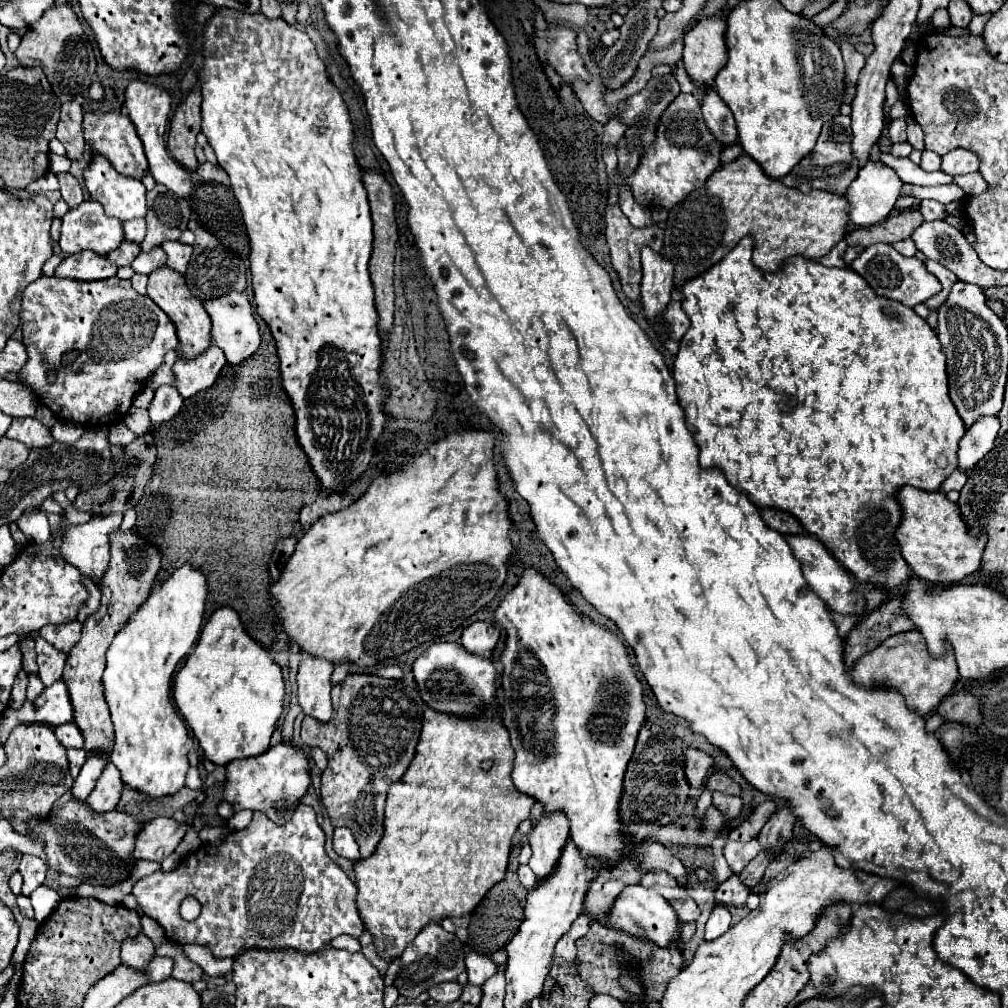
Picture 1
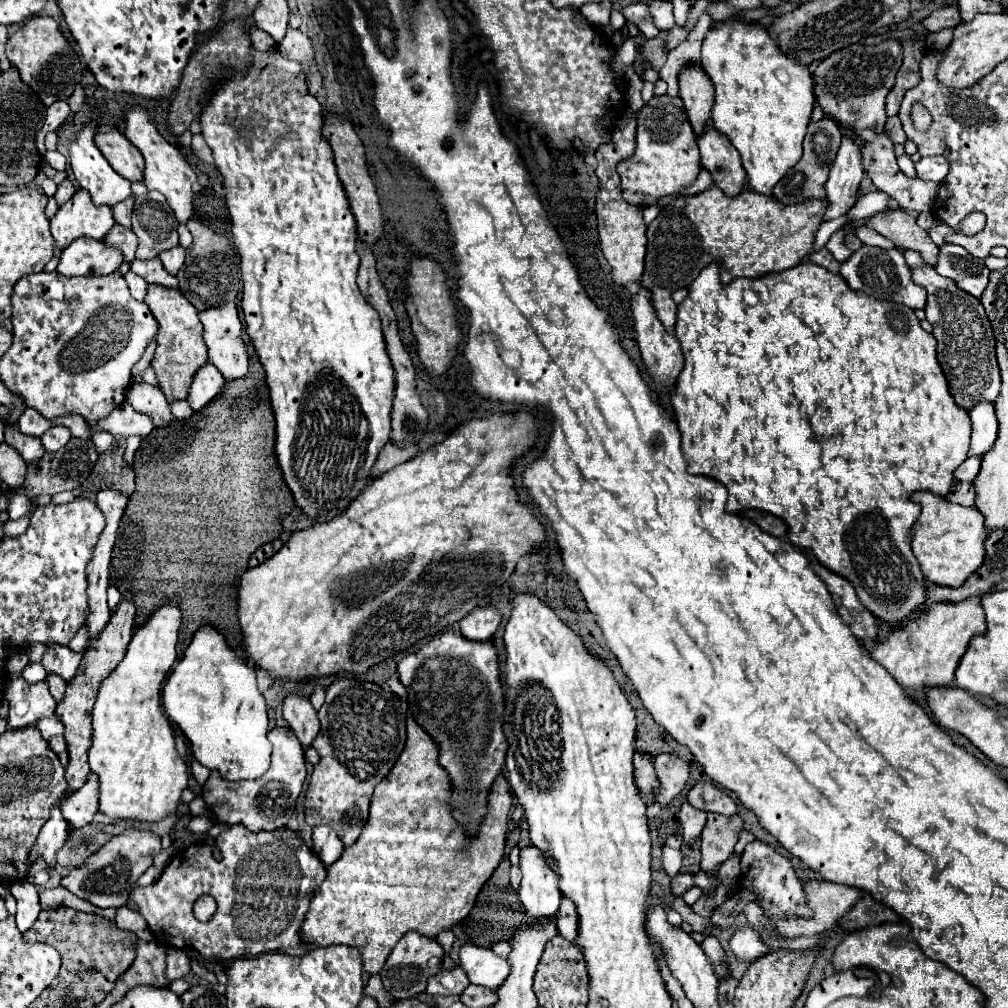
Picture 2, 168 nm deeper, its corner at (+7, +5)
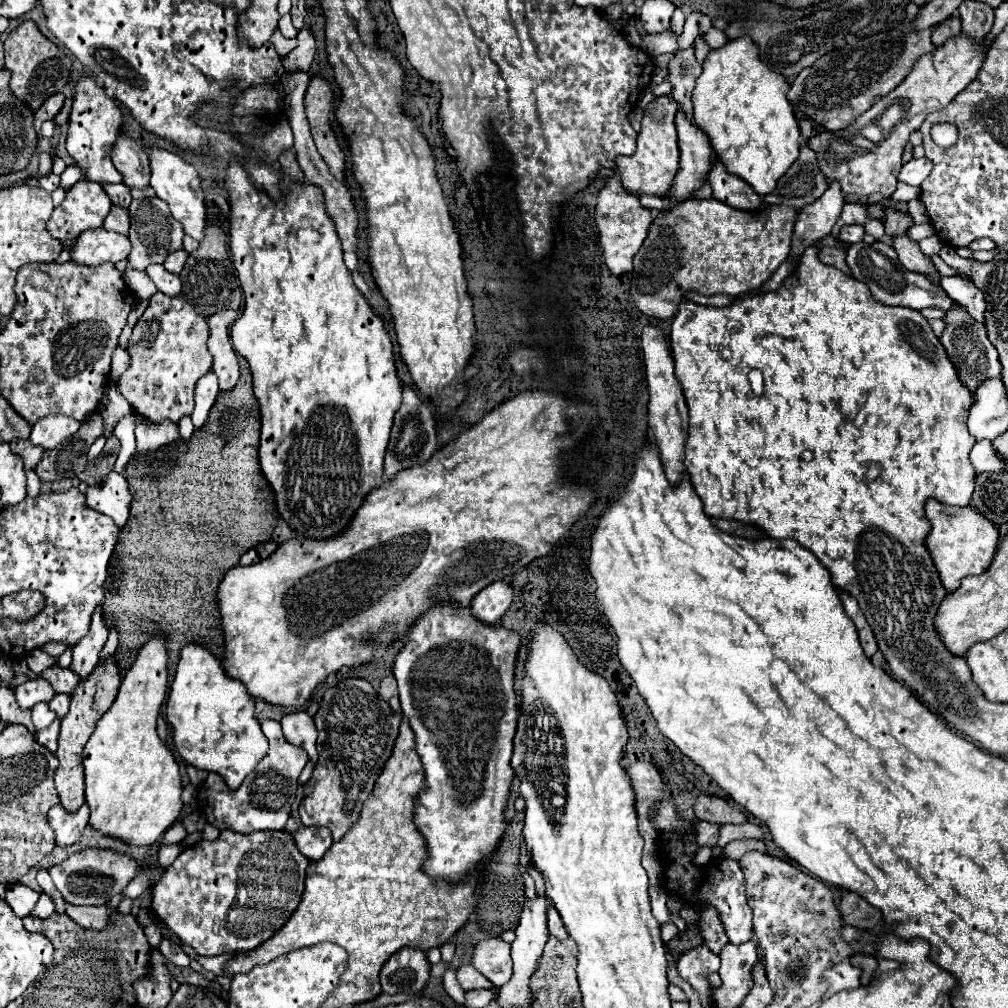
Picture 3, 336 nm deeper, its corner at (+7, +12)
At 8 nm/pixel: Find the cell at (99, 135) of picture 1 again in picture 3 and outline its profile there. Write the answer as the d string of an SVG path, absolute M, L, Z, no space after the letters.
M120 135L116 149L112 149L112 161L122 175L122 183L128 189L146 189L150 181L150 159L144 147L126 135Z

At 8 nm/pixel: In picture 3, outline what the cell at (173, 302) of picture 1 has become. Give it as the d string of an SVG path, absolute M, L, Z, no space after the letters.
M156 293L150 297L150 305L136 321L128 339L130 365L118 379L118 389L136 415L150 423L178 423L192 413L194 387L212 369L212 355L206 347L208 335L208 321L182 295L168 297Z

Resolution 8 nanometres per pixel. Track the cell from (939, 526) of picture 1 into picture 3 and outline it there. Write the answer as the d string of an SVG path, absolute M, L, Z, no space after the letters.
M938 501L926 503L926 517L932 523L932 531L926 537L926 547L948 593L960 587L962 577L982 575L988 569L996 557L1000 533L986 517L980 517L980 513L976 513L972 507L948 507Z

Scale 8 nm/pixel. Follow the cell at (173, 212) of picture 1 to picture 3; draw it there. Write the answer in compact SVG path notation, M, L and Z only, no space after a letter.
M158 197L152 199L134 199L130 203L130 231L128 239L132 243L132 251L128 255L128 263L136 271L146 271L152 263L164 263L166 257L178 249L182 249L182 225L170 215L168 205L160 201Z

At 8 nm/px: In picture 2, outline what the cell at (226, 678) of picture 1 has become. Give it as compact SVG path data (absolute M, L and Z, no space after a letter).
M210 624L196 630L192 642L184 652L184 658L170 672L162 690L162 704L168 718L174 720L190 740L194 758L206 768L222 772L222 776L228 780L252 780L260 778L268 770L272 746L266 738L268 714L266 700L256 686L256 668L244 656L238 656L228 646L224 636Z

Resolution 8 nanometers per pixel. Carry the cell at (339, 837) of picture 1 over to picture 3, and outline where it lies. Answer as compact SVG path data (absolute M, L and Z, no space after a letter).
M298 827L292 833L292 837L294 837L300 853L304 853L304 857L310 861L322 859L322 855L332 845L332 837L330 837L328 829L320 829L320 827Z

